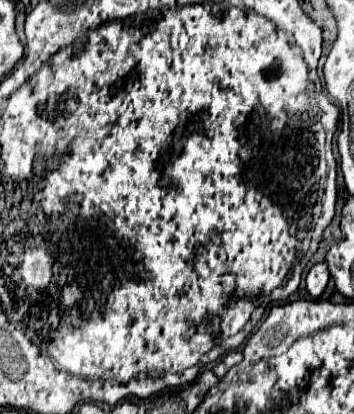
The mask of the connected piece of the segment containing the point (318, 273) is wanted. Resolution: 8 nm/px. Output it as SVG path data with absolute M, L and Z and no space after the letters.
M317 263L311 267L309 275L307 275L307 291L311 297L319 297L325 287L327 287L327 281L329 281L329 269L327 269L327 263Z

